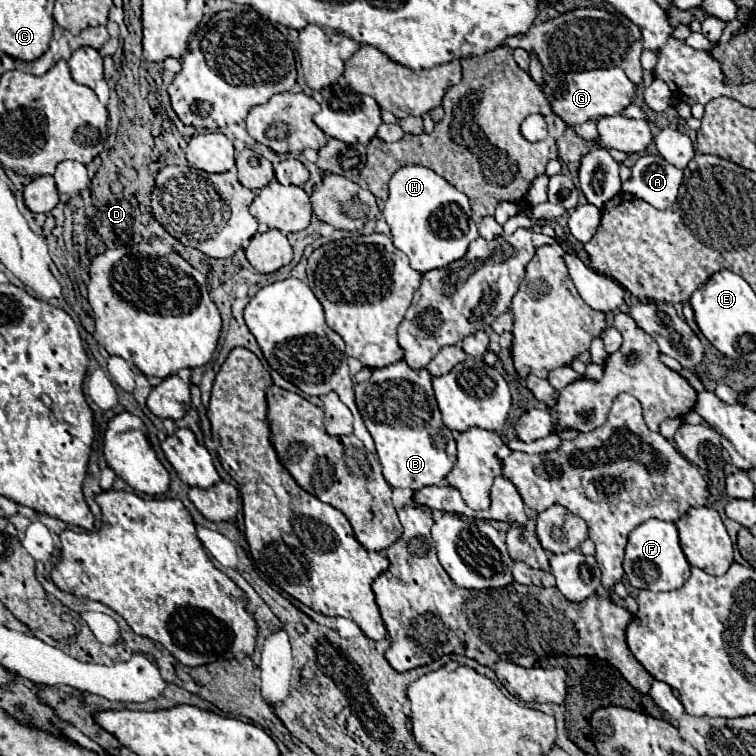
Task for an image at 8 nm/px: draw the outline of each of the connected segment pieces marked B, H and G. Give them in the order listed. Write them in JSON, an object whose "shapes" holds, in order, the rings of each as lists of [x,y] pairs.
{"shapes":[[[[399,360],[373,370],[367,384],[355,386],[355,402],[375,440],[383,476],[391,486],[421,490],[445,480],[456,462],[457,447],[451,431],[441,422],[431,374],[425,368],[413,370],[405,360]]],[[[403,166],[391,176],[383,216],[391,228],[393,244],[409,256],[411,268],[421,274],[463,258],[469,244],[479,236],[467,194],[427,166]]],[[[603,68],[603,70],[567,72],[567,74],[545,78],[543,94],[549,100],[553,114],[557,114],[567,126],[573,128],[587,120],[597,120],[601,116],[619,114],[625,106],[631,104],[635,96],[635,86],[621,68]]]]}

